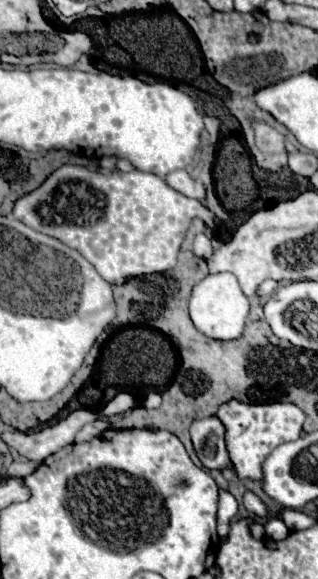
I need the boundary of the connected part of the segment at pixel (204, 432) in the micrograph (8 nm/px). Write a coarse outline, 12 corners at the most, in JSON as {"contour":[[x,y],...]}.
{"contour":[[194,420],[190,438],[206,470],[232,470],[224,424]]}

